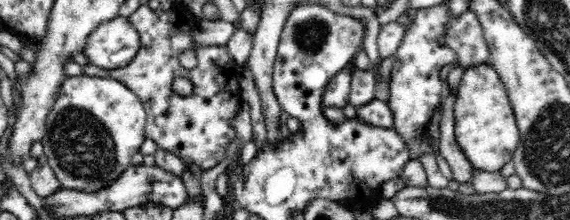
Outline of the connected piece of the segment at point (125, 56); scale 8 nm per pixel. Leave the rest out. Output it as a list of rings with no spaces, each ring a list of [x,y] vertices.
[[[115,17],[98,25],[82,49],[90,65],[100,69],[123,68],[140,49],[140,38],[129,18]]]

